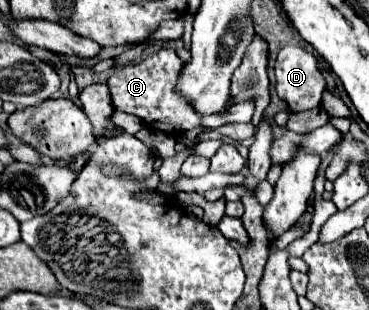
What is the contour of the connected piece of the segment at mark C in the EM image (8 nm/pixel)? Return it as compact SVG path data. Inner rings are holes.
M160 49L158 53L146 57L142 63L116 69L106 81L112 95L114 109L132 113L140 117L144 125L164 131L168 135L176 135L176 133L200 127L204 115L196 113L196 109L192 109L192 103L186 97L180 97L180 93L176 93L174 89L182 67L184 67L184 61L178 57L174 49Z

